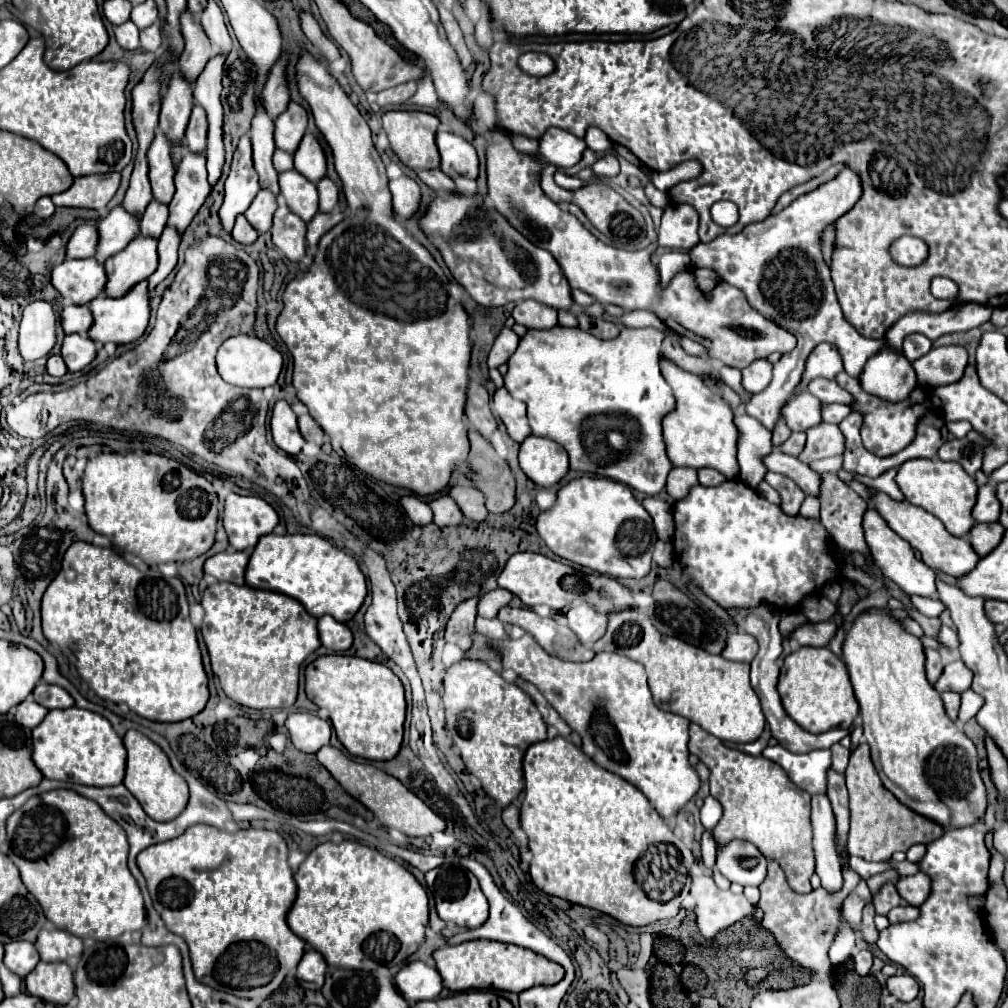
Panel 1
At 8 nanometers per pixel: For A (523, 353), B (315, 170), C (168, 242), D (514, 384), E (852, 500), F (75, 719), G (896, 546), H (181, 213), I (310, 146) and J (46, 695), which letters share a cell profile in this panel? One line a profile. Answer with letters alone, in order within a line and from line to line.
A D
B I
C
E
F
G
H
J

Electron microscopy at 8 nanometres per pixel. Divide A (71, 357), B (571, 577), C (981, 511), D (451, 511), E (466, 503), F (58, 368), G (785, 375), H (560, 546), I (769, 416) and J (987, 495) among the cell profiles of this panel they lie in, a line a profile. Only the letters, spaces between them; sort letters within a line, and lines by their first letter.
A
B
C J
D
E
F
G I
H

